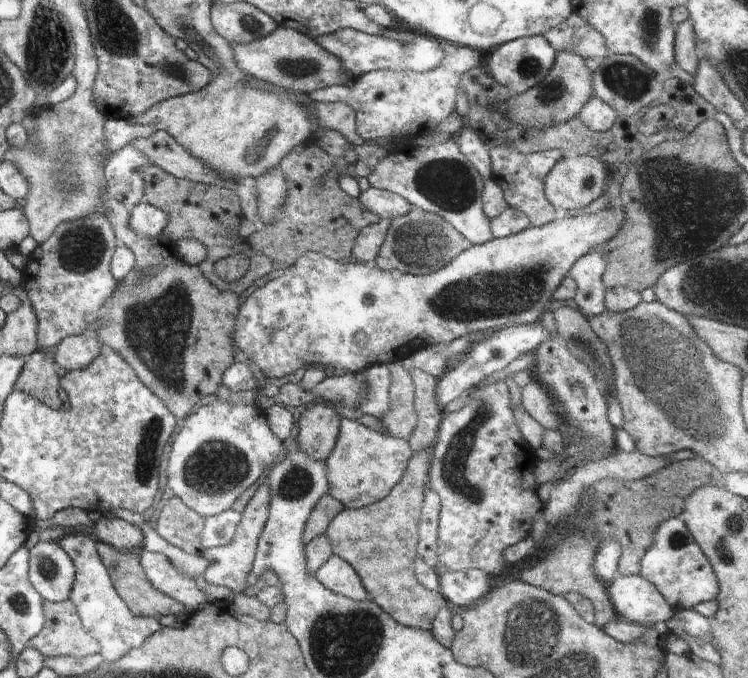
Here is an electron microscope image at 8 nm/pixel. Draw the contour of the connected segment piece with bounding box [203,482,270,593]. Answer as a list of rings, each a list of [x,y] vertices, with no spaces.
[[[268,482],[256,490],[250,502],[246,504],[246,510],[240,513],[240,522],[234,530],[234,536],[229,544],[203,550],[203,557],[208,562],[208,568],[204,571],[204,579],[210,585],[230,586],[231,592],[243,592],[246,587],[248,574],[252,572],[253,563],[257,552],[257,543],[268,519],[270,505],[270,488]]]

